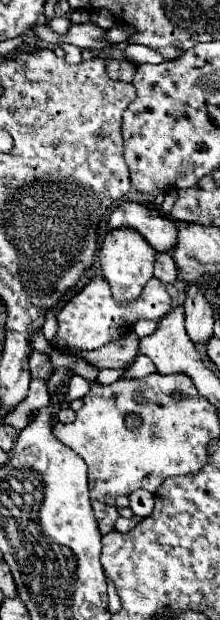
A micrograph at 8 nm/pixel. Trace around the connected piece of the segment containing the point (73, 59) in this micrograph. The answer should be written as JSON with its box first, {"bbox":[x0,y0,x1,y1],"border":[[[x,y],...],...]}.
{"bbox":[59,42,81,64],"border":[[[61,42],[59,46],[65,52],[65,62],[67,64],[79,64],[81,62],[81,50],[77,46],[71,46],[71,44],[65,44],[65,42]]]}

